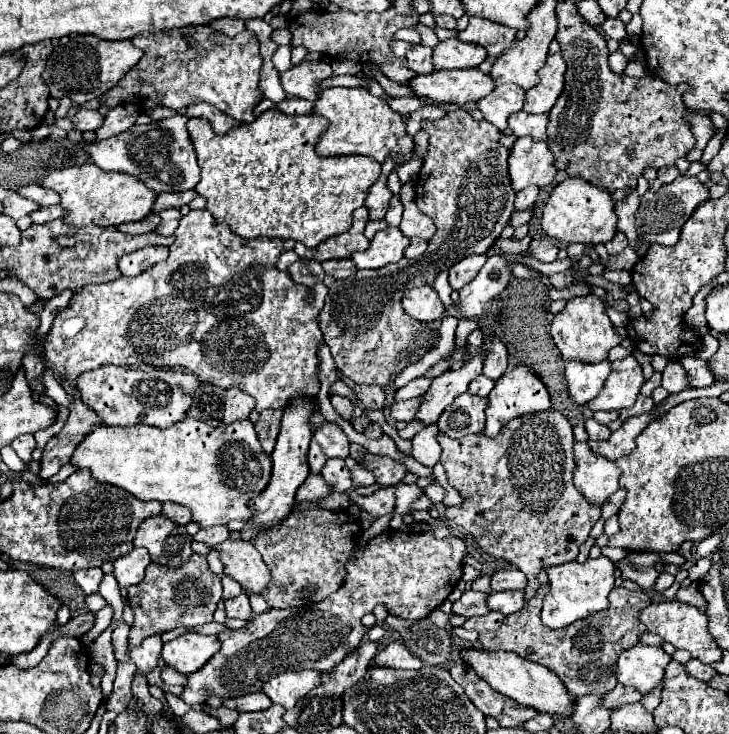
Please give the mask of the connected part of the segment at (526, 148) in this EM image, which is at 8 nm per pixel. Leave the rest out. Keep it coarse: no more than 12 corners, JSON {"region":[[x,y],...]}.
{"region":[[518,139],[508,171],[516,193],[556,177],[546,141]]}

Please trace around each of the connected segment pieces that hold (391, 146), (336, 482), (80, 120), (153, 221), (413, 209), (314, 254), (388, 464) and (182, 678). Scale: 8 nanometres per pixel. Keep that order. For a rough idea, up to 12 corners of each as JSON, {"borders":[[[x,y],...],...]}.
{"borders":[[[324,89],[318,155],[410,161],[402,115],[368,89]],[[328,459],[322,477],[332,491],[352,487],[352,475],[344,459]],[[92,109],[74,113],[72,123],[82,133],[96,131],[104,115]],[[158,213],[134,223],[122,223],[116,229],[126,235],[154,231],[160,223]],[[408,181],[400,199],[404,217],[400,229],[406,237],[430,241],[436,227],[414,203],[414,185]],[[368,209],[354,211],[346,233],[326,239],[320,247],[306,249],[296,243],[302,259],[318,263],[344,259],[368,249],[364,225]],[[350,445],[354,457],[364,469],[376,475],[382,485],[402,481],[404,465],[390,457],[370,455],[360,445]],[[166,665],[160,673],[166,685],[186,685],[186,677]]]}

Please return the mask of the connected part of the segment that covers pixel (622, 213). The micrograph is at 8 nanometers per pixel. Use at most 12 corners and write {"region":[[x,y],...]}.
{"region":[[638,191],[616,203],[618,231],[632,247],[638,241],[634,213],[640,203]]}

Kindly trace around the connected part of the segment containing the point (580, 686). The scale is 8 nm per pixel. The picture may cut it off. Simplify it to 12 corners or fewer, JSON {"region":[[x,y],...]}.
{"region":[[614,587],[606,611],[550,629],[546,589],[480,633],[484,651],[548,667],[574,697],[616,687],[618,655],[646,627],[644,591]]}

